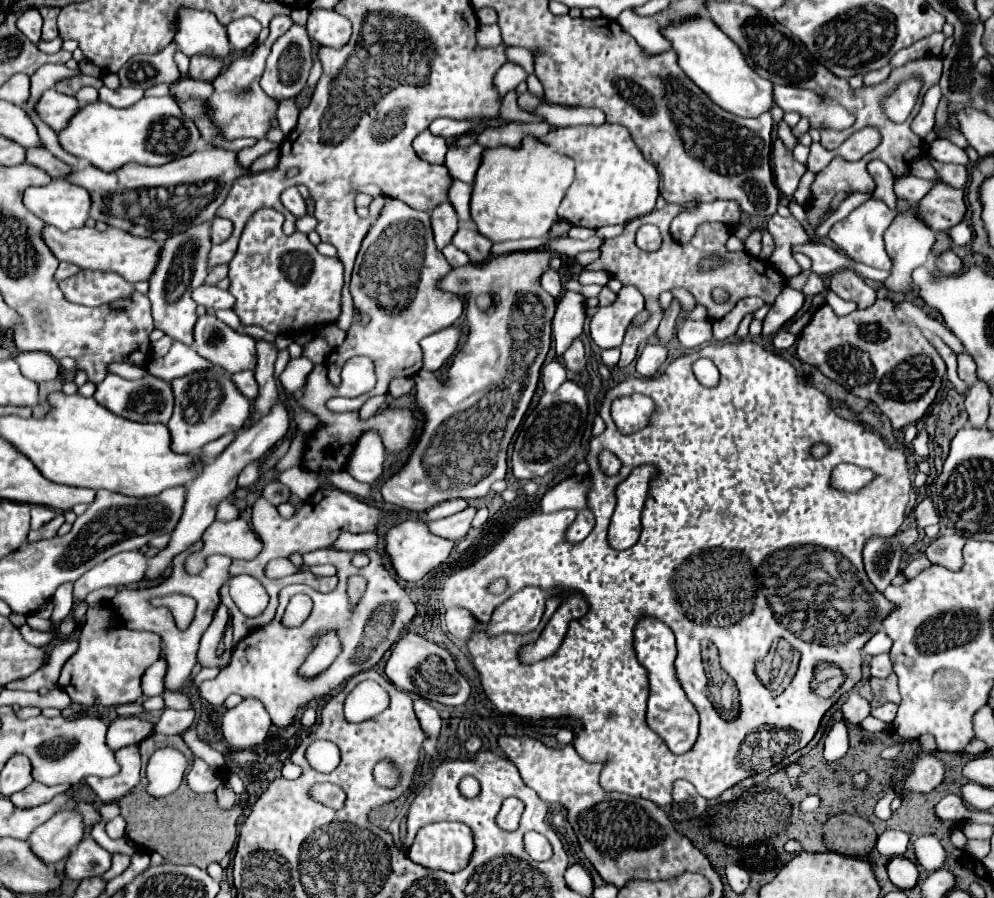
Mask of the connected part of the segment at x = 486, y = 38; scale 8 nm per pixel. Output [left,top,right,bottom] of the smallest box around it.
[478,24,502,46]

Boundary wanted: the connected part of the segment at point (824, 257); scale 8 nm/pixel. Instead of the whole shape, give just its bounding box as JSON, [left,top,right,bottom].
[792,244,890,282]

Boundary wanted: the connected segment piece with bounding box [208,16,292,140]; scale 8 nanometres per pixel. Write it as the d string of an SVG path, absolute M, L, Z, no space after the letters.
M276 16L270 22L270 36L266 38L266 42L262 46L258 46L258 50L252 56L244 56L244 58L234 60L226 68L226 72L222 72L220 76L216 76L216 80L214 80L214 94L208 98L208 104L212 108L214 122L222 128L222 132L224 132L224 136L228 140L234 140L234 138L262 140L262 138L266 138L268 128L272 128L272 120L276 118L278 102L272 100L270 96L266 96L258 82L260 82L262 72L264 72L264 64L266 64L270 46L290 26L292 26L292 18L290 16Z

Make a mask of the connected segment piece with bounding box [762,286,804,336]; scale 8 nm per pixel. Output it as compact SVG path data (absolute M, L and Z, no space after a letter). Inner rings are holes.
M786 286L780 296L776 298L776 302L770 306L768 310L768 316L764 318L764 324L762 324L762 336L770 336L770 334L776 334L786 322L790 322L798 310L802 308L804 304L804 294Z

